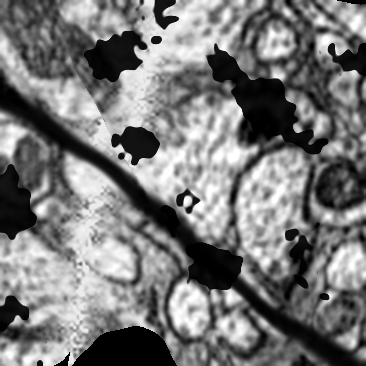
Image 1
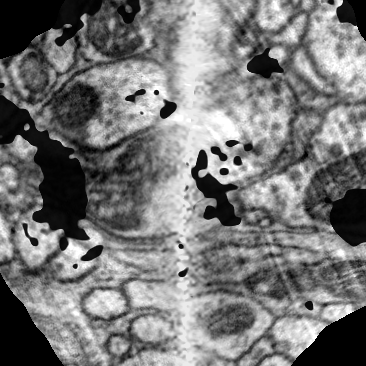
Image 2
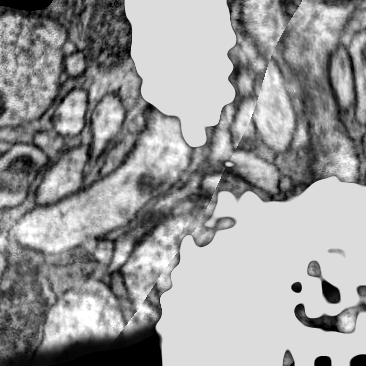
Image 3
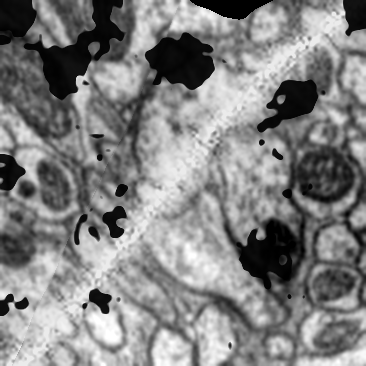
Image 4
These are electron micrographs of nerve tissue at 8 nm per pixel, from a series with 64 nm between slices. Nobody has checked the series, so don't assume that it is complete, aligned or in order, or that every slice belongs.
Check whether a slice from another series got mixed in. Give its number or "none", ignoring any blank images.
none

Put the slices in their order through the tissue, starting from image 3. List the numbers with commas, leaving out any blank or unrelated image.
3, 1, 4, 2

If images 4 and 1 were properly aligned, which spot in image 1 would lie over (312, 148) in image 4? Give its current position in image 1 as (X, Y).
(332, 160)

